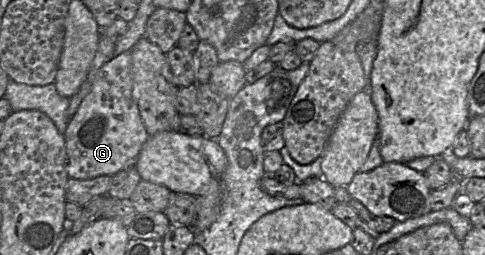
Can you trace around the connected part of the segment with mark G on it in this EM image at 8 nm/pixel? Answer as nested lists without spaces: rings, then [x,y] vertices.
[[[125,51],[95,73],[90,91],[68,123],[64,134],[67,175],[79,180],[113,176],[128,162],[136,161],[148,138],[133,97],[131,53]]]

